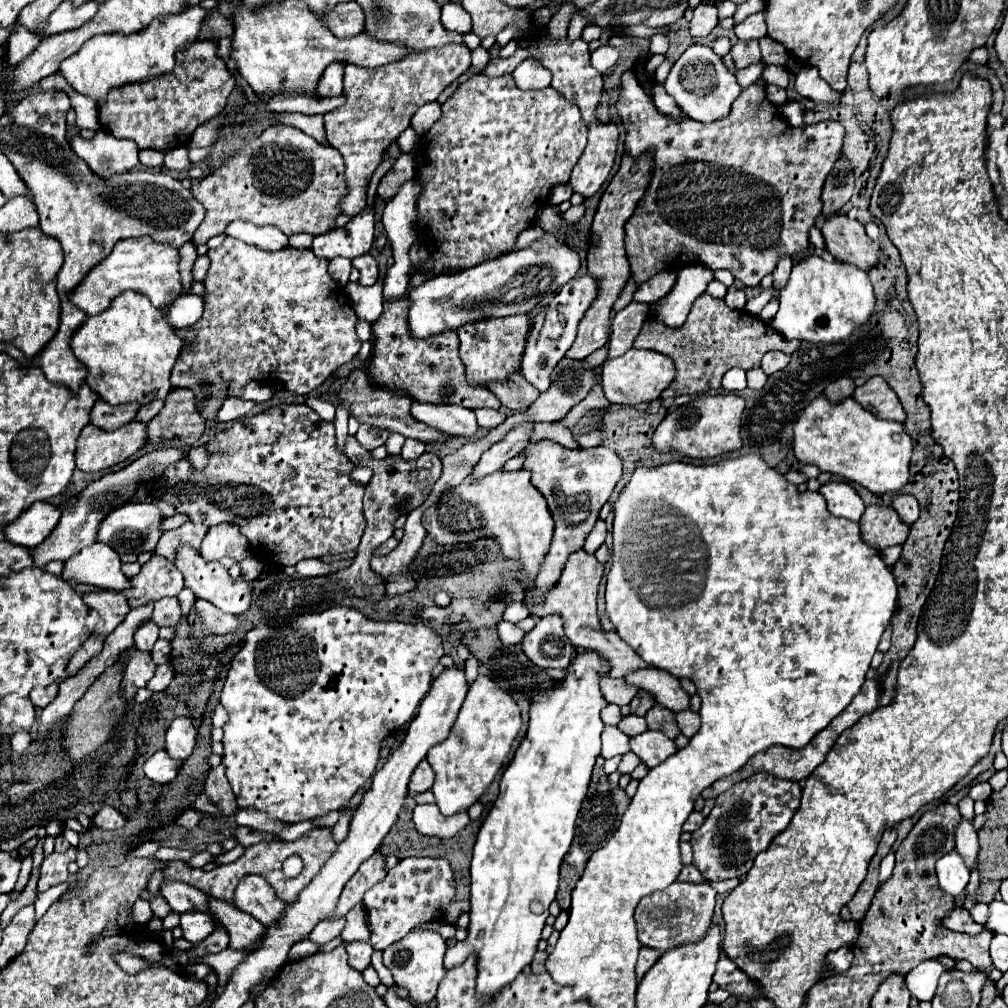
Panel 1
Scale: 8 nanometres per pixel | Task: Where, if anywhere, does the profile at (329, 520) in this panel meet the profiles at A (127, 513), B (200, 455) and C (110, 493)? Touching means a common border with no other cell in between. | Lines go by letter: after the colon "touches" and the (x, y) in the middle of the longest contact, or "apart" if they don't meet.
A: touches (149, 503)
B: touches (193, 464)
C: touches (153, 479)

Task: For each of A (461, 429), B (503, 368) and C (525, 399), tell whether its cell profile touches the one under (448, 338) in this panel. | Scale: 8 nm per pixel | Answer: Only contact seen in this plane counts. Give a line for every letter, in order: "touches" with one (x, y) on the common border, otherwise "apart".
A: touches (443, 403)
B: touches (464, 366)
C: touches (494, 395)

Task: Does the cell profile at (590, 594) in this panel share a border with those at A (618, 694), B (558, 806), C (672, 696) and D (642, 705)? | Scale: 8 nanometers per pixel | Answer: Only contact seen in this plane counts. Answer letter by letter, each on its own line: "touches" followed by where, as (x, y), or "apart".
A: touches (615, 677)
B: touches (603, 656)
C: touches (636, 670)
D: apart

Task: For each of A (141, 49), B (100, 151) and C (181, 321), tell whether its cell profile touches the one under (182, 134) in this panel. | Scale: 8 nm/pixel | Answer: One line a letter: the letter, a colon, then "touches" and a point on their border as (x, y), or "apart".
A: touches (154, 77)
B: touches (122, 137)
C: apart

